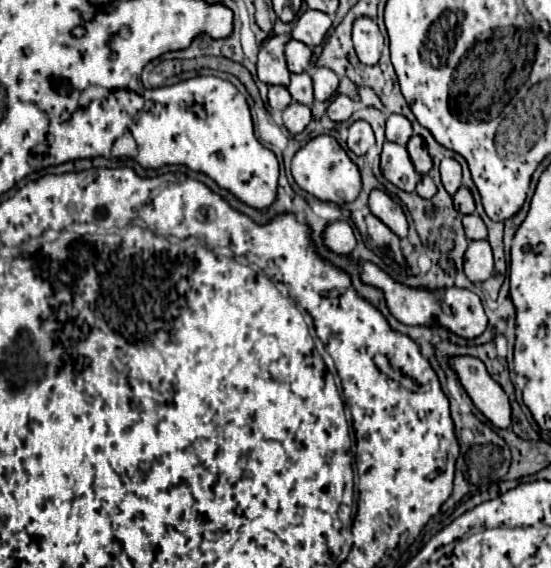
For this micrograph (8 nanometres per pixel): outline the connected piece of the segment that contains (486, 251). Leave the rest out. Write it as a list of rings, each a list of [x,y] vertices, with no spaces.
[[[472,240],[466,256],[464,256],[464,270],[466,276],[474,282],[482,282],[492,276],[494,272],[494,260],[492,260],[492,248],[488,240]]]

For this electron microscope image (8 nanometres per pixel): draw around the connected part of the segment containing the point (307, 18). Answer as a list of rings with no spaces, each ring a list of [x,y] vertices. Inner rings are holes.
[[[308,8],[308,10],[298,18],[298,22],[296,22],[294,30],[292,30],[292,38],[296,38],[296,40],[304,42],[306,46],[314,48],[314,46],[322,44],[326,32],[328,32],[328,28],[330,28],[330,24],[332,24],[332,20],[330,20],[328,14]]]

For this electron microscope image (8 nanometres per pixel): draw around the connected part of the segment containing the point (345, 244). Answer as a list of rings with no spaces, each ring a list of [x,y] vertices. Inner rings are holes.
[[[348,222],[328,224],[326,232],[324,232],[324,242],[336,254],[350,254],[356,246],[356,238],[354,238],[354,232]]]

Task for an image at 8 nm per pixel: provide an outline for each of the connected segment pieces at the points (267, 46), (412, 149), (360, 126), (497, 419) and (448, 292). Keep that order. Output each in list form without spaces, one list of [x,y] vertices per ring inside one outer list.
[[[272,36],[262,44],[258,54],[258,78],[264,84],[290,84],[290,70],[284,58],[284,46],[290,36]]]
[[[412,136],[408,140],[408,152],[410,152],[410,158],[412,158],[416,170],[422,174],[428,174],[428,170],[432,168],[432,158],[428,154],[428,148],[426,148],[422,136]]]
[[[358,120],[350,126],[350,134],[348,134],[348,146],[354,154],[366,154],[370,146],[374,146],[374,132],[370,128],[370,124],[366,124],[364,120]]]
[[[458,356],[452,358],[452,368],[458,372],[460,384],[472,398],[474,406],[496,428],[510,428],[512,408],[508,394],[496,380],[492,380],[492,376],[486,372],[484,362],[472,356]]]
[[[362,262],[362,280],[366,284],[372,284],[376,288],[384,290],[388,308],[392,312],[392,316],[396,320],[400,320],[402,324],[408,326],[442,326],[448,332],[462,336],[462,338],[476,338],[480,336],[486,326],[488,326],[488,316],[484,312],[484,306],[480,302],[480,298],[466,288],[438,288],[438,290],[428,290],[428,288],[412,288],[406,284],[396,282],[394,278],[390,278],[382,268],[378,268],[372,262]]]

